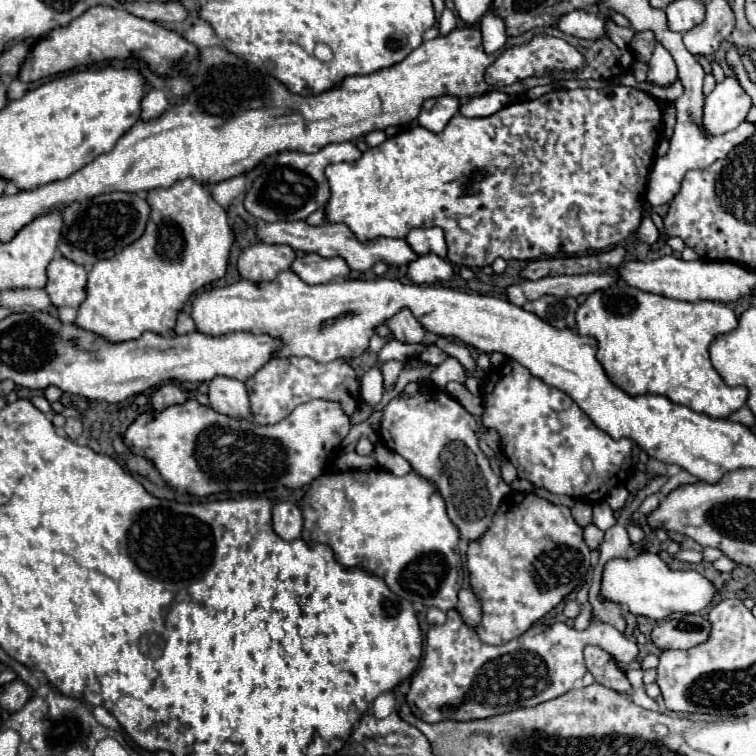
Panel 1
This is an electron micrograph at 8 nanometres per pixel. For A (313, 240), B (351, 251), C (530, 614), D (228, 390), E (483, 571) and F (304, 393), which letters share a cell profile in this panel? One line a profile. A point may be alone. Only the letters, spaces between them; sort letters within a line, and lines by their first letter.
A B
C E
D
F

